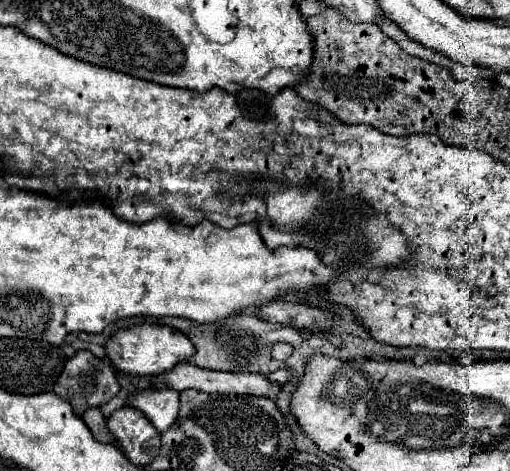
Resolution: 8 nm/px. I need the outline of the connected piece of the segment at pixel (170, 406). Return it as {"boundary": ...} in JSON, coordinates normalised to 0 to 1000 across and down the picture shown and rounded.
{"boundary":[[[302,824],[302,828],[286,828],[278,837],[263,837],[247,849],[255,862],[267,862],[271,870],[278,870],[290,892],[314,913],[325,917],[349,883],[349,866],[353,866],[353,845],[349,832],[337,824]]]}

